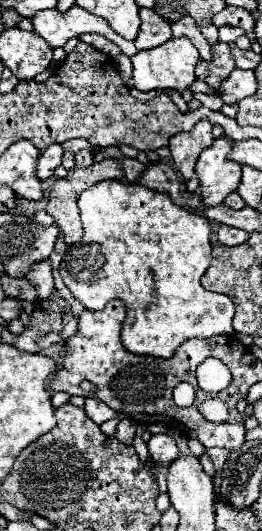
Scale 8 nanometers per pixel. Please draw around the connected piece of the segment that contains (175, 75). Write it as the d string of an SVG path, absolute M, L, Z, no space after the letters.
M178 37L178 39L170 39L150 51L138 51L136 55L130 57L132 65L134 65L134 87L138 91L152 91L152 89L176 89L182 93L182 97L186 102L194 98L190 93L190 83L196 79L194 75L194 67L198 63L198 49L192 45L192 41L188 37Z

